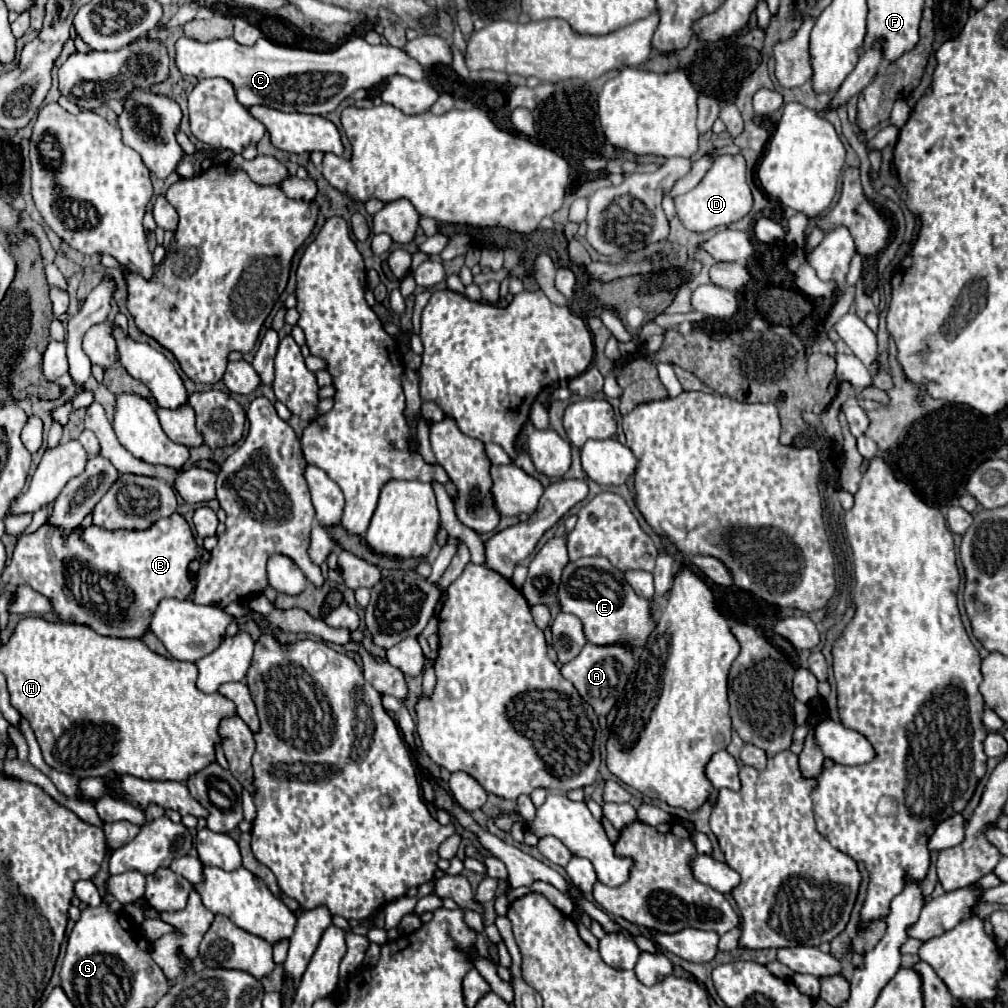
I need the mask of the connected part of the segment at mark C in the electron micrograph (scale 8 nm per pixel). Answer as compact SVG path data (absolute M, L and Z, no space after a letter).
M181 37L177 41L175 65L183 75L199 79L227 79L235 87L237 101L245 107L265 105L279 111L297 111L321 117L335 111L337 105L357 89L371 89L391 75L405 75L415 81L425 79L423 67L405 51L391 45L369 45L363 37L351 37L339 49L327 53L277 45L265 37L251 47L239 45L233 39L199 43L195 39Z

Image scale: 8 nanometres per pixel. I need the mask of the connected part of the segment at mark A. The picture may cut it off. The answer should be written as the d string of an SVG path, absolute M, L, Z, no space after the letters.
M587 643L573 661L569 661L567 665L561 667L561 675L575 685L579 695L595 709L595 713L599 717L605 717L615 707L617 699L621 697L629 677L633 675L635 663L637 661L635 661L633 651L627 649L625 645L619 645L619 643L591 645L591 643Z

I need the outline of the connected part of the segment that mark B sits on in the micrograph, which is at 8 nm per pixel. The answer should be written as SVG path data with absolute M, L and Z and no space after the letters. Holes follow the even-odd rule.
M173 513L171 517L157 519L147 529L117 529L109 531L97 525L91 525L87 529L77 527L69 535L63 535L63 529L51 523L43 523L35 533L21 535L13 559L3 571L1 581L5 585L29 585L39 595L47 597L51 601L53 613L59 617L61 623L81 623L91 627L95 633L105 637L121 637L121 639L141 639L145 633L149 633L151 617L165 597L175 599L189 599L195 589L195 575L191 575L189 565L191 561L199 559L201 563L207 563L211 557L211 551L197 545L191 525L185 521L181 513ZM69 561L79 561L93 571L99 571L103 575L115 575L123 579L127 593L133 595L133 605L125 611L127 621L113 623L103 617L95 617L95 613L87 607L81 607L71 593L71 587L65 581L65 571Z

